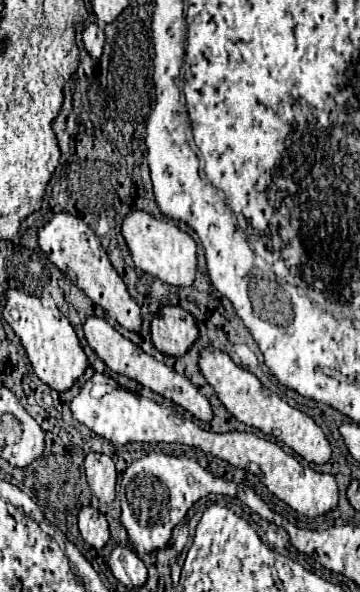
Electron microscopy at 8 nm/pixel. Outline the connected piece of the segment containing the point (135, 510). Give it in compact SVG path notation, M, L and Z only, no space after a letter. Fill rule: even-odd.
M148 453L138 461L130 463L122 475L122 487L126 491L126 503L130 511L122 513L122 523L128 527L128 539L136 551L154 551L168 543L172 529L184 519L186 511L204 495L220 493L236 497L240 491L240 501L246 503L254 513L266 521L274 521L276 513L246 485L226 481L204 469L198 461L188 457L172 457L162 453Z

